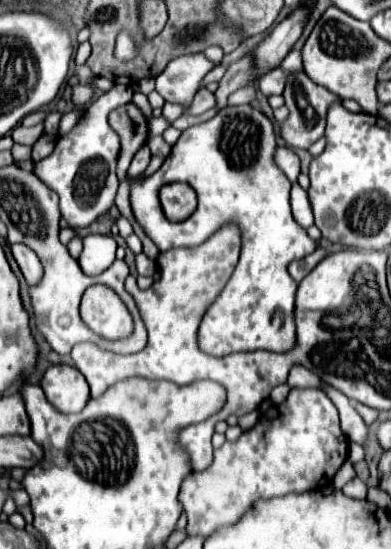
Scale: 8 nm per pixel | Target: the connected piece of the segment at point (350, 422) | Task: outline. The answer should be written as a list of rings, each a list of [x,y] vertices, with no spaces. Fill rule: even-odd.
[[[331,386],[325,388],[325,394],[333,400],[333,404],[337,406],[337,410],[341,414],[341,430],[343,430],[343,434],[353,442],[363,444],[363,440],[367,436],[367,426],[365,426],[363,418],[357,414],[357,410],[351,406],[349,398],[345,394],[341,394],[339,390],[331,388]]]

